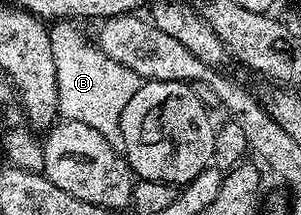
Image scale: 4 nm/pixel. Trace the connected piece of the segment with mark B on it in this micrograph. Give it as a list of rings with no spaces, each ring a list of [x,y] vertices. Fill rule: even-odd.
[[[74,20],[56,21],[50,26],[53,63],[57,67],[58,116],[93,127],[115,149],[122,150],[121,115],[125,103],[137,95],[141,79],[120,61],[105,56],[98,47],[83,38]]]

